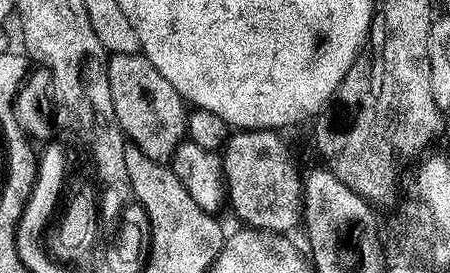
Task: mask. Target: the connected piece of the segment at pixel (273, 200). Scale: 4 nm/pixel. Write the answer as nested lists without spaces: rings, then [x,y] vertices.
[[[245,129],[236,131],[224,142],[222,162],[224,164],[224,187],[226,201],[236,212],[236,217],[249,229],[263,229],[270,233],[291,234],[291,229],[301,224],[301,174],[296,174],[292,153],[284,146],[279,132],[270,129]]]

